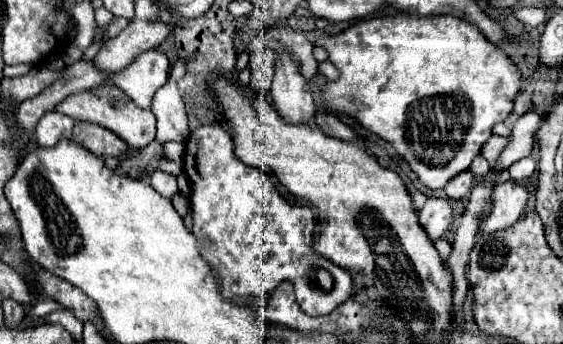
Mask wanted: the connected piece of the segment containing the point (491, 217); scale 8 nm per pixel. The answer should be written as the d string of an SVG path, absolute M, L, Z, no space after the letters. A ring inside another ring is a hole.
M505 181L493 187L493 197L491 197L491 207L489 211L481 217L479 221L479 233L489 235L499 229L513 227L519 217L523 215L523 209L527 207L529 193L521 183L515 181Z

